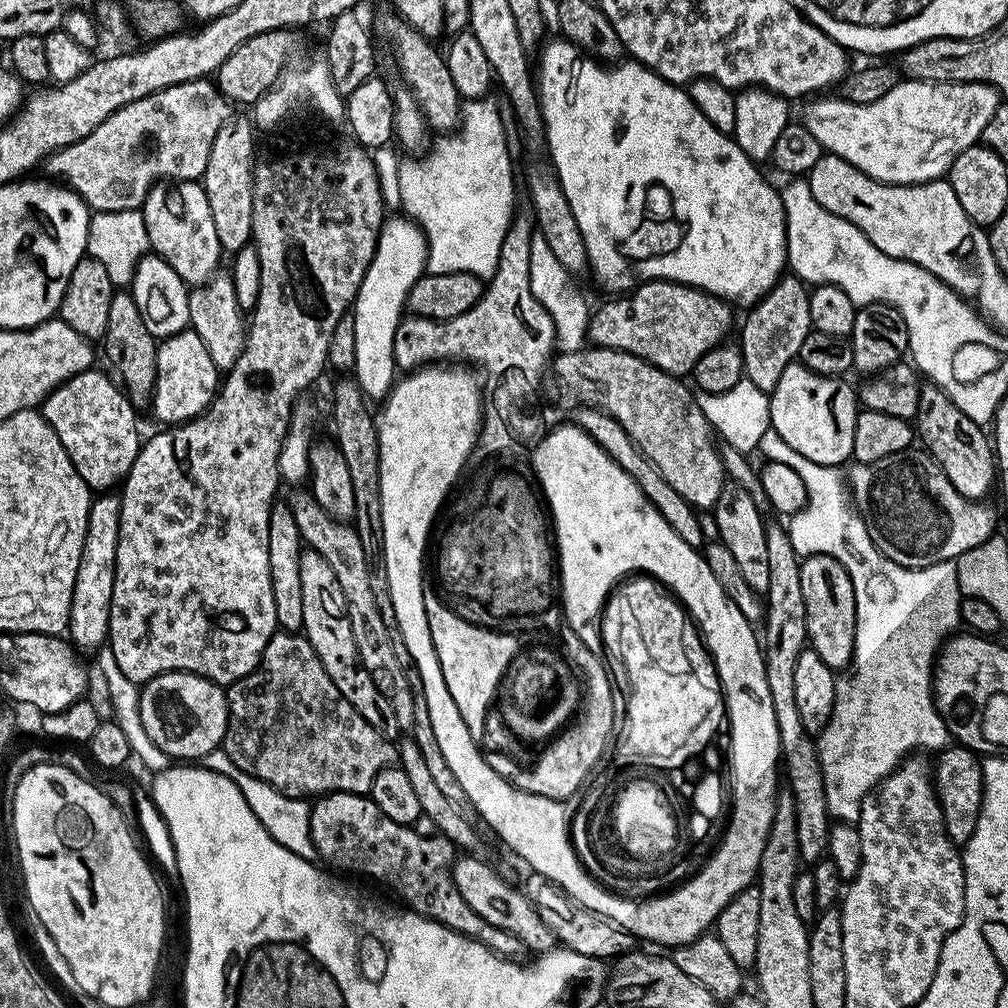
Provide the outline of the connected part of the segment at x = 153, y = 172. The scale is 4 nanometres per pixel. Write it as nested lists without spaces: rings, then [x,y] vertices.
[[[211,79],[175,84],[122,106],[92,133],[52,153],[43,161],[42,168],[49,172],[49,177],[80,195],[93,213],[139,209],[153,184],[196,182],[203,177],[206,162],[210,158],[210,146],[214,146],[218,130],[222,130],[224,123],[230,119],[228,108],[230,102]]]

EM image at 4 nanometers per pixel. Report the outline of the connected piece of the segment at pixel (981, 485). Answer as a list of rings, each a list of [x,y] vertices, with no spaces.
[[[935,386],[923,389],[920,397],[920,410],[914,421],[915,431],[918,433],[923,447],[929,456],[950,478],[954,490],[962,494],[968,500],[977,502],[985,499],[984,495],[998,484],[998,465],[994,444],[991,439],[984,437],[985,429],[976,424],[950,398],[943,390]]]

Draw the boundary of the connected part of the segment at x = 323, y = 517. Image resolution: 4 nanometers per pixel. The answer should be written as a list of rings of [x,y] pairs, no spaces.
[[[310,494],[296,496],[294,498],[291,497],[290,503],[294,510],[294,518],[300,527],[303,543],[307,545],[307,547],[309,544],[310,547],[317,548],[317,550],[320,551],[321,558],[332,567],[332,569],[330,569],[331,575],[334,577],[336,583],[339,584],[340,589],[346,593],[346,599],[350,605],[350,612],[354,617],[355,627],[359,629],[365,637],[369,636],[369,634],[376,634],[376,632],[372,632],[374,628],[382,628],[382,632],[388,632],[389,628],[380,616],[380,612],[376,608],[376,599],[374,599],[371,594],[372,584],[368,570],[368,559],[362,550],[362,542],[358,538],[355,527],[345,526],[343,523],[331,520],[330,517],[320,509],[318,502]]]

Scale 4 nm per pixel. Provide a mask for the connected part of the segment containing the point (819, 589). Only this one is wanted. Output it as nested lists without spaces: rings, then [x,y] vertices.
[[[823,554],[805,555],[800,562],[800,573],[810,646],[822,658],[822,662],[826,662],[826,666],[833,670],[847,669],[854,657],[856,641],[858,609],[854,602],[854,586],[841,564]]]

